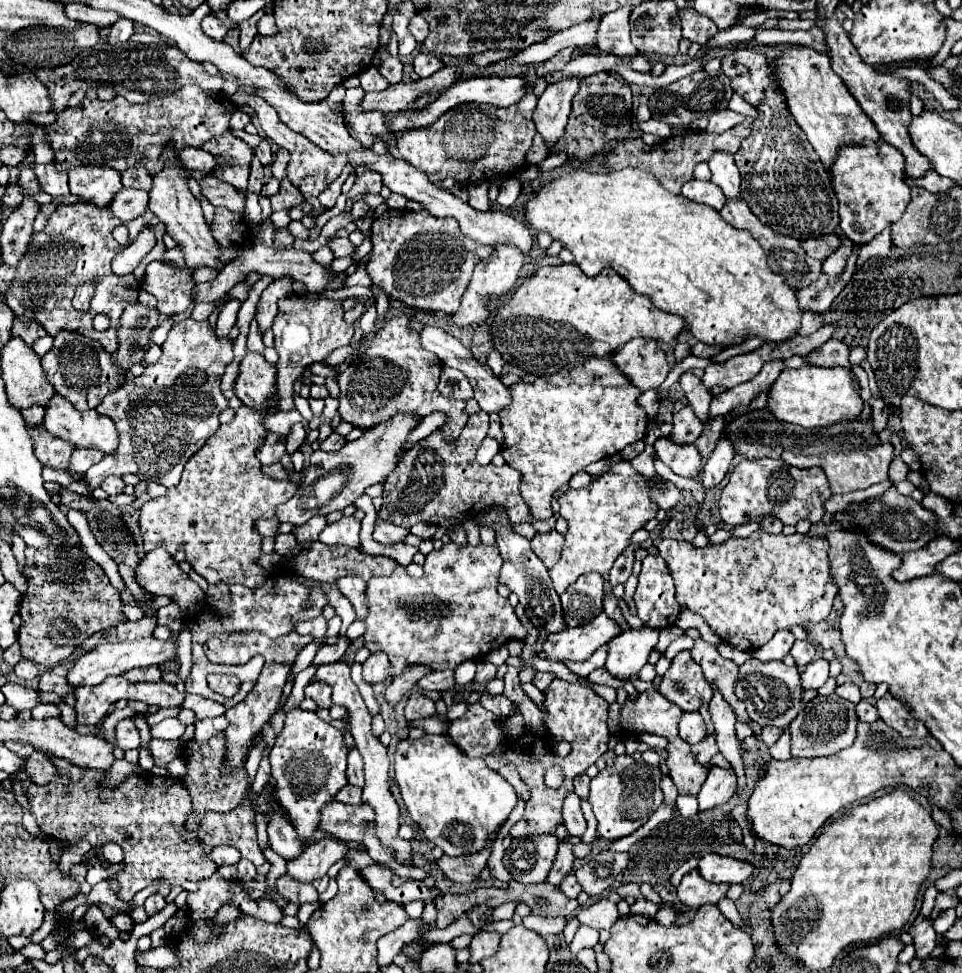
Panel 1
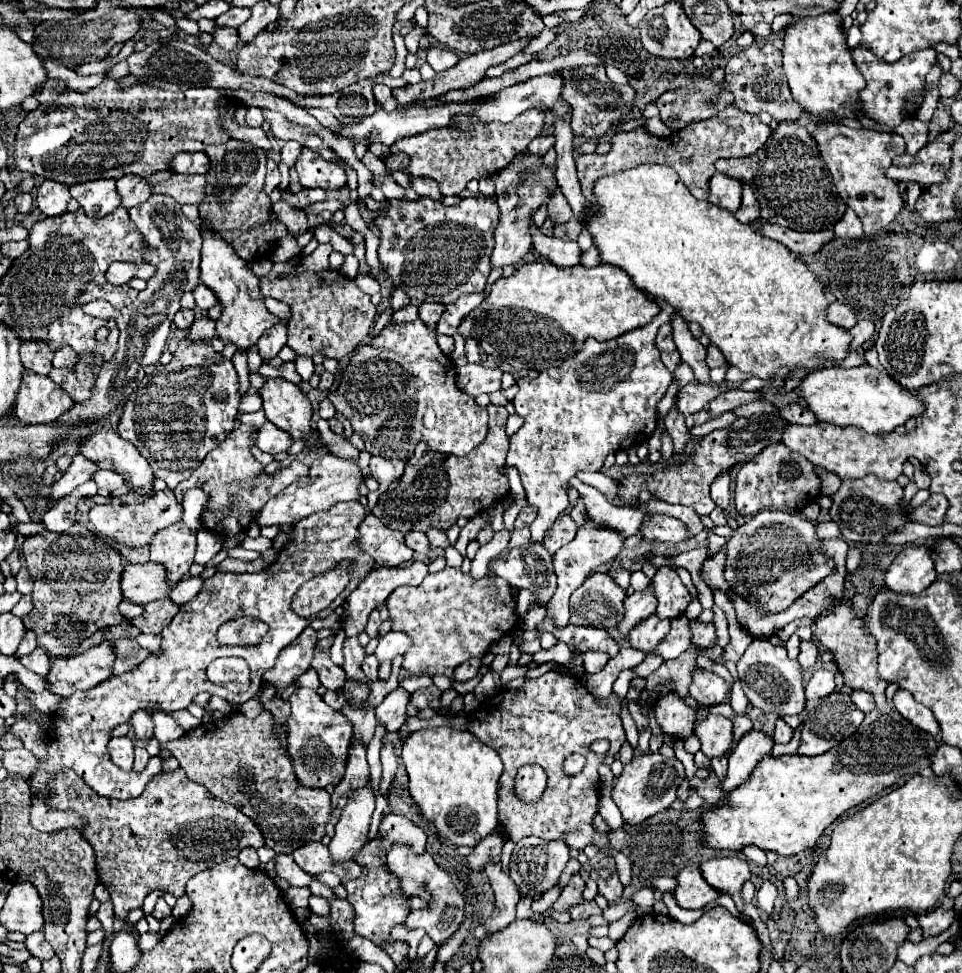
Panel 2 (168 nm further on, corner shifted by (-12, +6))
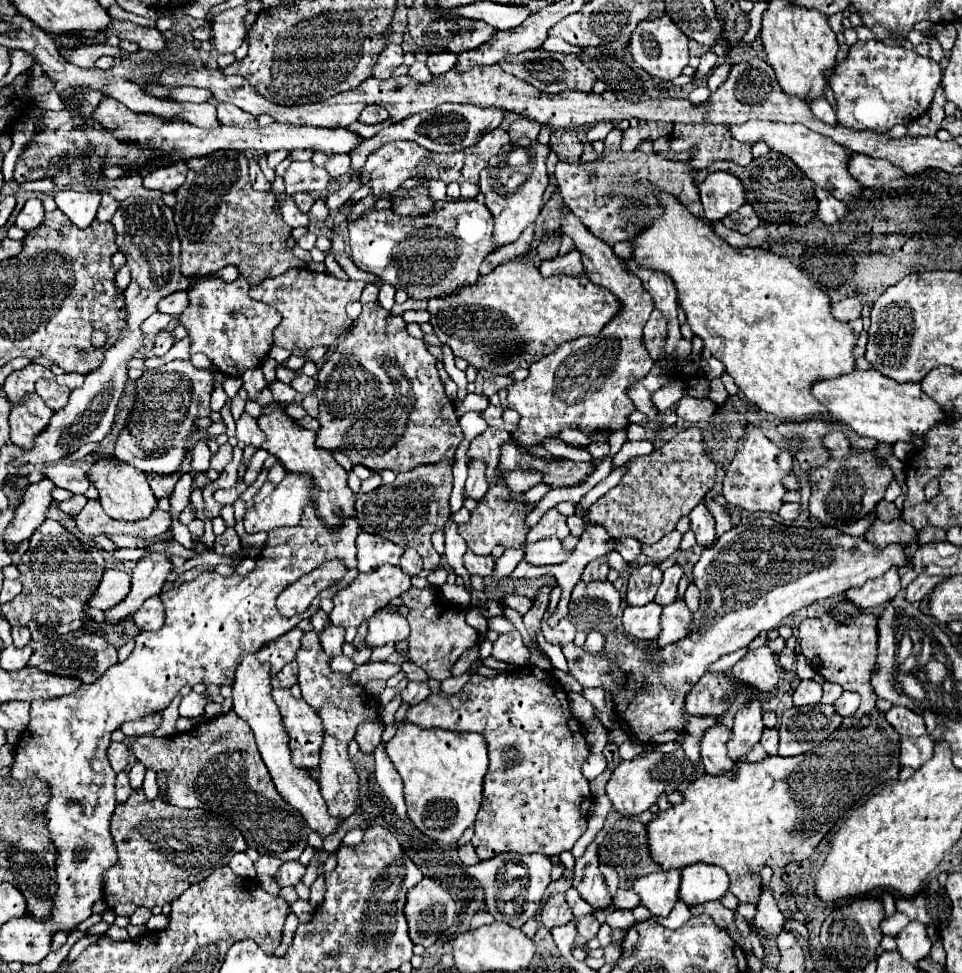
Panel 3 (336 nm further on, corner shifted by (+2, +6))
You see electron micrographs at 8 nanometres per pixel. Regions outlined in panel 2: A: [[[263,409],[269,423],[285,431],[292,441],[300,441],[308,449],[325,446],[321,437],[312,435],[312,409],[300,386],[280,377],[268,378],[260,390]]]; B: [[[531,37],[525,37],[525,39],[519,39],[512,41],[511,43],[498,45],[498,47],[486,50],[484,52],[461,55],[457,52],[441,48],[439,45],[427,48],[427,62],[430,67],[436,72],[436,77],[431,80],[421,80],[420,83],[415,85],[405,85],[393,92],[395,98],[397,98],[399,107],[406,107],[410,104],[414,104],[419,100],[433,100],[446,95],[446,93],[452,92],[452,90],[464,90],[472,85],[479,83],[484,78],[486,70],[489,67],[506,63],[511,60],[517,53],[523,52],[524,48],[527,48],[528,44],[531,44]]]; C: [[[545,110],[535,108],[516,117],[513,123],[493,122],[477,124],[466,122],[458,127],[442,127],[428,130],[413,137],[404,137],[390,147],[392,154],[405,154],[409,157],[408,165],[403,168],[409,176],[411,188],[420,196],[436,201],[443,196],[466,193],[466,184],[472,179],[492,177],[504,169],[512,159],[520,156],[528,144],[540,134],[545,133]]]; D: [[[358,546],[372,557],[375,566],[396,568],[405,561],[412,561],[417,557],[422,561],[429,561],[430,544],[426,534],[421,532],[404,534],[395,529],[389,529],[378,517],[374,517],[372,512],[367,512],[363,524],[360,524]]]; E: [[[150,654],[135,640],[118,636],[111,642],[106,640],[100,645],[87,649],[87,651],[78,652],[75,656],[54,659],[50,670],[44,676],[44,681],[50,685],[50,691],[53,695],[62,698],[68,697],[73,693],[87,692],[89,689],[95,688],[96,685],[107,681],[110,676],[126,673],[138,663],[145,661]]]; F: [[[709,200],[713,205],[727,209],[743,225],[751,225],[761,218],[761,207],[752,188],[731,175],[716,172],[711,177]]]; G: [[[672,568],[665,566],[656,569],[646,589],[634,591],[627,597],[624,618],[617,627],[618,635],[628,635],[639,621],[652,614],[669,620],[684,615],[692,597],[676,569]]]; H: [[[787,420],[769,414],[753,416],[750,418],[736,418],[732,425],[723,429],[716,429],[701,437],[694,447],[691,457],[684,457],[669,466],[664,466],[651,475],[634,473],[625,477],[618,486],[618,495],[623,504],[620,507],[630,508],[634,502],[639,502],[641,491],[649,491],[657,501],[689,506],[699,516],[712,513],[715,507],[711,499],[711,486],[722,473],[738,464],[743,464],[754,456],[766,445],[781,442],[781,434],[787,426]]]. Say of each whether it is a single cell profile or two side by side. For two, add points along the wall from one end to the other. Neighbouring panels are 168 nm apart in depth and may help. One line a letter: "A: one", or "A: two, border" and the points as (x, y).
A: one
B: two, border (462, 55), (453, 66), (436, 73)
C: two, border (410, 178), (421, 176), (431, 178), (439, 186), (439, 190), (443, 195)
D: two, border (405, 534), (405, 544), (416, 557)
E: two, border (110, 642), (109, 646), (114, 654), (111, 665), (112, 675)
F: two, border (743, 184), (739, 206), (732, 213)
G: two, border (651, 581), (654, 585), (654, 594), (657, 601), (655, 613)
H: one

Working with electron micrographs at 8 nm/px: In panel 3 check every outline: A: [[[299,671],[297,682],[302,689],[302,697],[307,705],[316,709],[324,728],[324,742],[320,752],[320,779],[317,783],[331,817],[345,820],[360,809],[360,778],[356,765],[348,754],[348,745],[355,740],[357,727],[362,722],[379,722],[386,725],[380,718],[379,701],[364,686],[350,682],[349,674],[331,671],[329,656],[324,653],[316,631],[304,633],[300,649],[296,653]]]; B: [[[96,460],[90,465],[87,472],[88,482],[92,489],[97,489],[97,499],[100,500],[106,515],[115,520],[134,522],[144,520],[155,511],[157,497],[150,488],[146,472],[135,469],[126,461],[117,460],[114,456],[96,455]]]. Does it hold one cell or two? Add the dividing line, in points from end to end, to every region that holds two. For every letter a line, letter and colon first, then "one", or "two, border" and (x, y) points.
A: one
B: one

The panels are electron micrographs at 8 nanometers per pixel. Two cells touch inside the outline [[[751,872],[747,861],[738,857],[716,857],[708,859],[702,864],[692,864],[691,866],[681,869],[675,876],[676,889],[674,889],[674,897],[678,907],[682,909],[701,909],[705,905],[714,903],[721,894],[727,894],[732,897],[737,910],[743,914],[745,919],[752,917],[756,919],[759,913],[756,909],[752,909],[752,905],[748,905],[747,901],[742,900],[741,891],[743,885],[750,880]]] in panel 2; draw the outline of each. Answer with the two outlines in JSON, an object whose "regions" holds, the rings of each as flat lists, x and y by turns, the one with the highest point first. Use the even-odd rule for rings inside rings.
{"regions":[[[716,857,702,862,699,868,702,877,710,887,721,894,728,893,732,897,737,910,745,919,758,917,758,911,752,909,752,905,748,905,748,902,742,900,741,897,743,885,751,877,747,861,738,857]],[[692,864,681,869,675,878,676,889,673,893,678,907,682,909,701,909,705,905,714,903,721,895,706,883,700,872,699,864]]]}

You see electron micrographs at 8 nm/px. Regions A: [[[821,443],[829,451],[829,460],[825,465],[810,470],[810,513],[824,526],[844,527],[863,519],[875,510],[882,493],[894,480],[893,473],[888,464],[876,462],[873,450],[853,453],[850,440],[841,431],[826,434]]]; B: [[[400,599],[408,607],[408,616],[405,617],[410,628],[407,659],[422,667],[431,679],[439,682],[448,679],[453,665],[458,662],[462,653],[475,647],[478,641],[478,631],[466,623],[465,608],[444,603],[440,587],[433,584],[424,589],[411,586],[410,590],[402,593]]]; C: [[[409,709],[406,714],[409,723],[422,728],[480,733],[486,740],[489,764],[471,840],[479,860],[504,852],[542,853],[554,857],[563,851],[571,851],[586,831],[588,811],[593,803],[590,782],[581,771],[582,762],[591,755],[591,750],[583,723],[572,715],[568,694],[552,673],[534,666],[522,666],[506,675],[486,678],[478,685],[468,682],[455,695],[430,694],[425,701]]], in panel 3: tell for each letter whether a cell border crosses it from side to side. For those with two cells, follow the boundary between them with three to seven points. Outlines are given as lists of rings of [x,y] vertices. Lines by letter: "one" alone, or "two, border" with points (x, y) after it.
A: one
B: one
C: one

